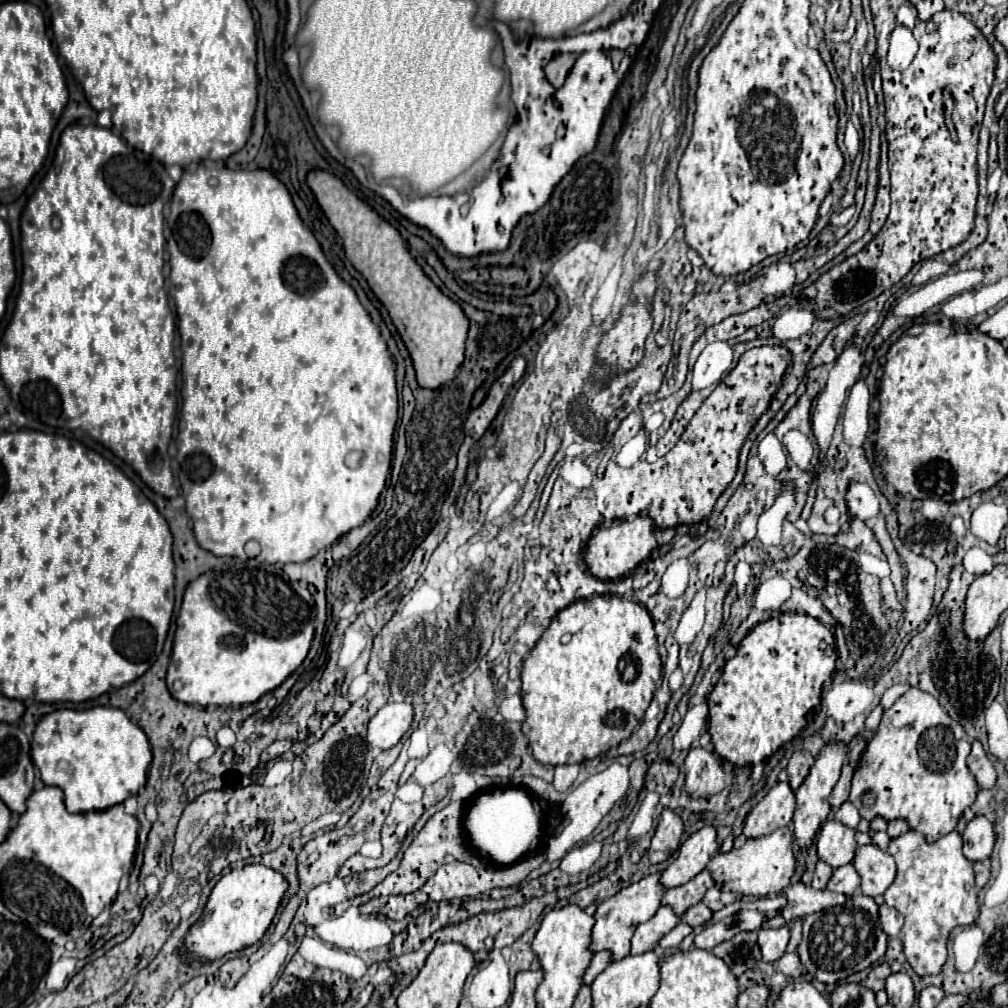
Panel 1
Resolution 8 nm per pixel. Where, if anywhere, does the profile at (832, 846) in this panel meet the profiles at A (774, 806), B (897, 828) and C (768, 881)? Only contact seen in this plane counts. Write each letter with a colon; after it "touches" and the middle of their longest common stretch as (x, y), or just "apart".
A: apart
B: apart
C: apart

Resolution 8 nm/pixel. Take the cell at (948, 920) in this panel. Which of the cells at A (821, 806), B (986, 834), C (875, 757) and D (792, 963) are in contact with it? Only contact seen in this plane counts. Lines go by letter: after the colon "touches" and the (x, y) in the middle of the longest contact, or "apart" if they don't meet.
A: apart
B: touches (962, 850)
C: touches (926, 839)
D: apart

